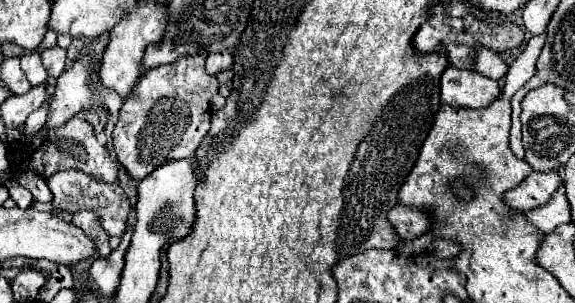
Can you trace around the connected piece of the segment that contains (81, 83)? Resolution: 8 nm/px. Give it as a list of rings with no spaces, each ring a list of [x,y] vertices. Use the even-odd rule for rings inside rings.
[[[102,35],[102,37],[98,37],[98,39],[92,39],[92,41],[82,49],[80,61],[74,63],[72,69],[64,71],[64,73],[58,77],[56,93],[54,93],[54,99],[52,99],[50,109],[48,109],[48,121],[46,121],[46,125],[44,125],[46,129],[54,129],[54,127],[64,125],[64,123],[66,123],[68,119],[72,119],[78,111],[88,109],[88,107],[92,107],[92,105],[98,103],[98,101],[102,101],[102,105],[110,109],[110,113],[112,113],[112,117],[115,120],[118,119],[122,107],[122,99],[116,97],[114,93],[108,93],[108,89],[104,89],[98,81],[96,81],[96,87],[92,87],[92,83],[90,83],[90,67],[94,67],[94,69],[100,67],[100,53],[104,51],[104,45],[106,45],[106,43],[108,43],[108,37],[106,37],[106,35]]]

